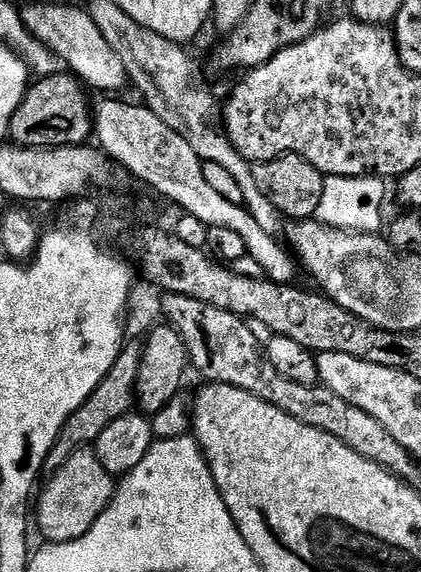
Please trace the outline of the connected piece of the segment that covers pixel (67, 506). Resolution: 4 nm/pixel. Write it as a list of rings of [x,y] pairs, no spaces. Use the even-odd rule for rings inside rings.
[[[95,447],[78,448],[64,466],[57,468],[47,477],[48,485],[41,487],[34,504],[34,524],[40,527],[45,541],[65,544],[82,538],[98,522],[102,510],[112,501],[116,493],[117,481],[102,466]],[[40,496],[40,501],[39,500]],[[37,503],[37,504],[36,504]]]

